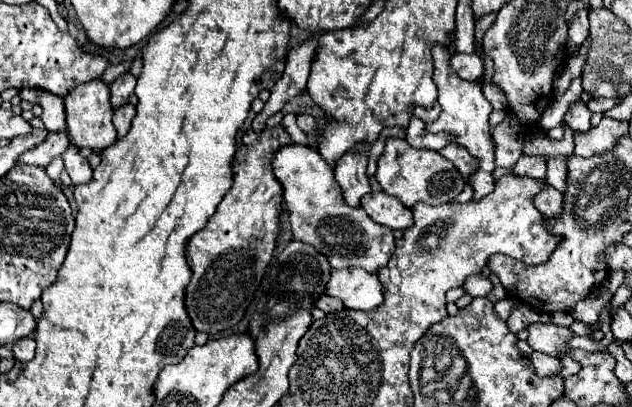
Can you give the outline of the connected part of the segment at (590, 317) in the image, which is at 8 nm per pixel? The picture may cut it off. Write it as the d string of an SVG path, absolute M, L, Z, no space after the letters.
M602 286L599 290L599 294L594 299L583 299L583 302L579 302L575 308L573 308L573 316L578 321L592 324L598 321L599 314L609 302L609 292L607 288Z

